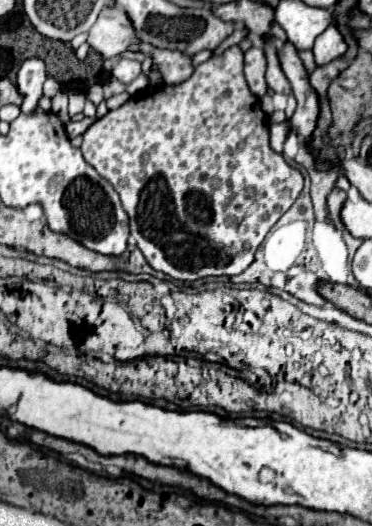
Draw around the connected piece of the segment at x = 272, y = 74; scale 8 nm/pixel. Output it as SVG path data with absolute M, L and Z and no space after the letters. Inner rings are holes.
M273 37L265 39L265 55L267 55L267 85L275 91L275 93L291 93L291 85L287 81L287 77L283 75L279 61L277 61L277 49L273 43Z

